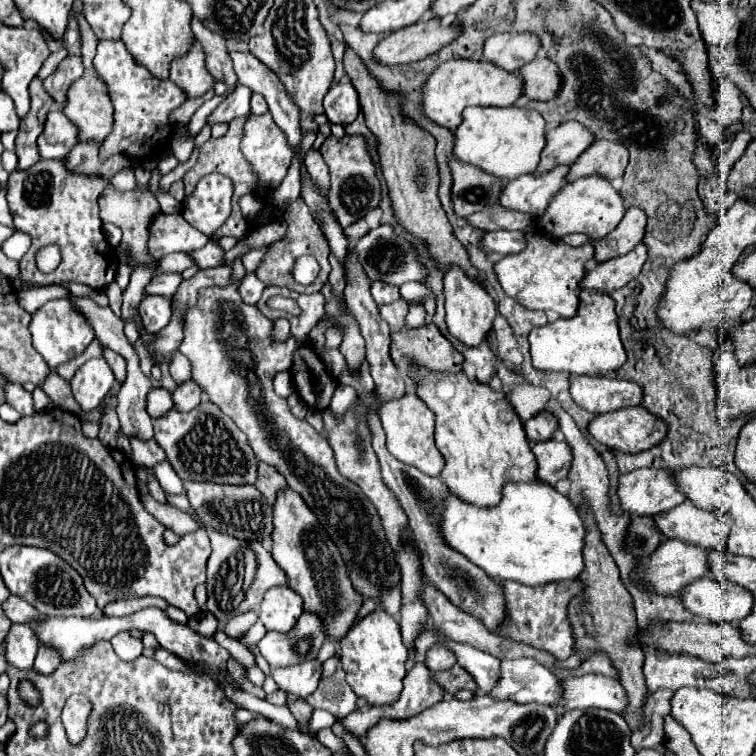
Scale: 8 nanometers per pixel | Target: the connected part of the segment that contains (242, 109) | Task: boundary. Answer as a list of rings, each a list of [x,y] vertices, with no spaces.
[[[237,86],[235,92],[231,92],[209,116],[207,124],[229,124],[231,120],[245,116],[249,112],[249,100],[251,100],[251,90],[245,86]]]

